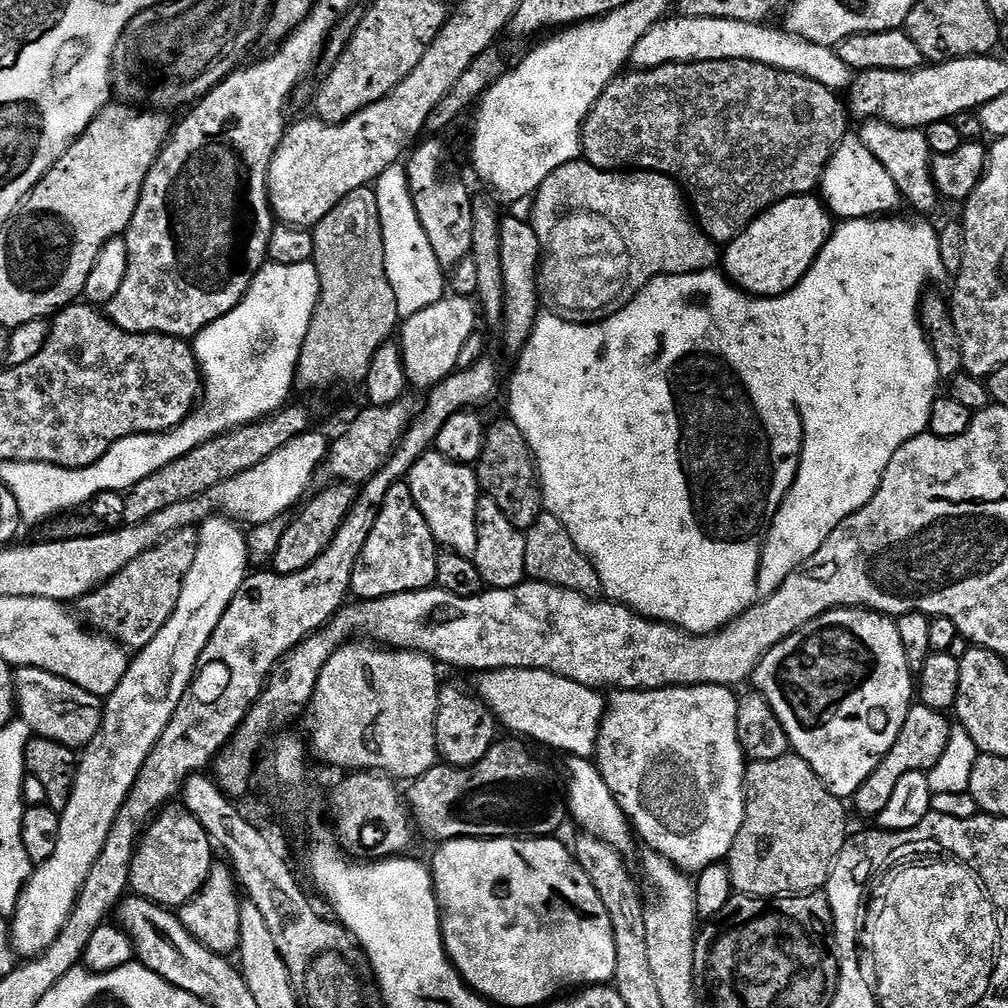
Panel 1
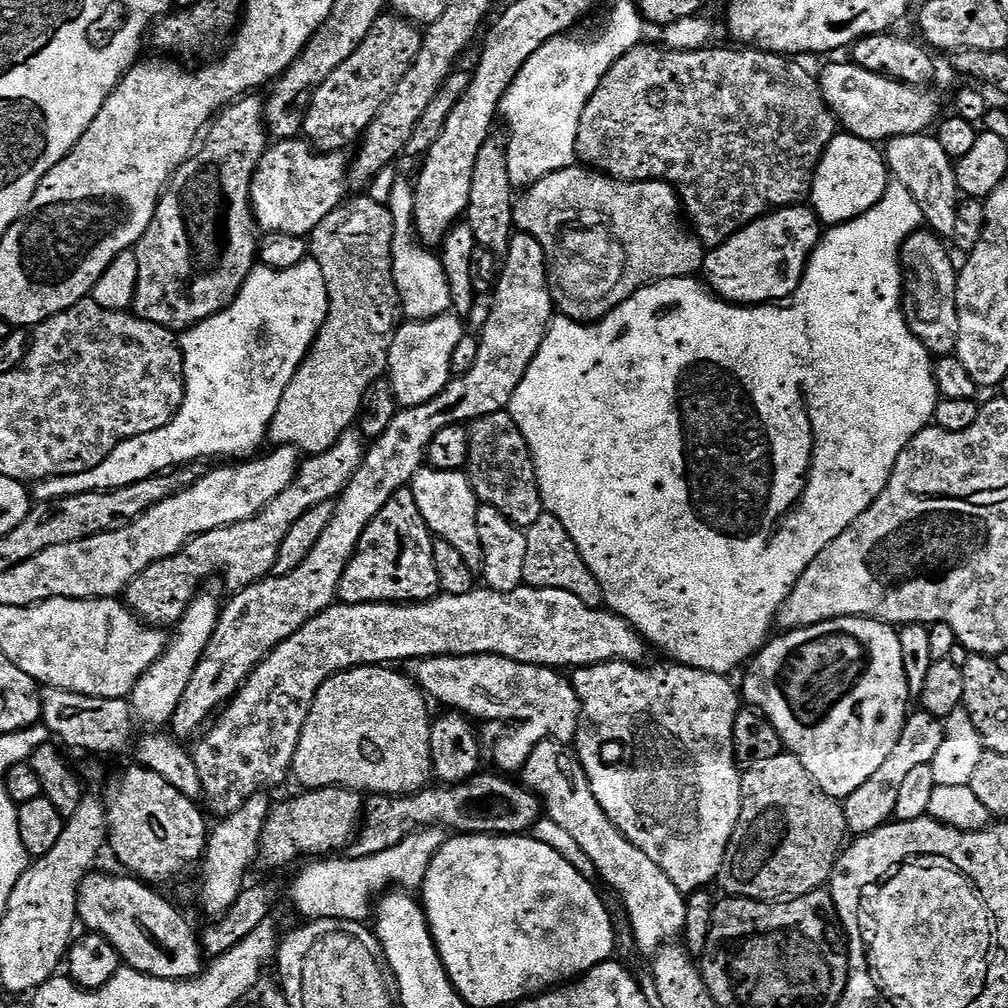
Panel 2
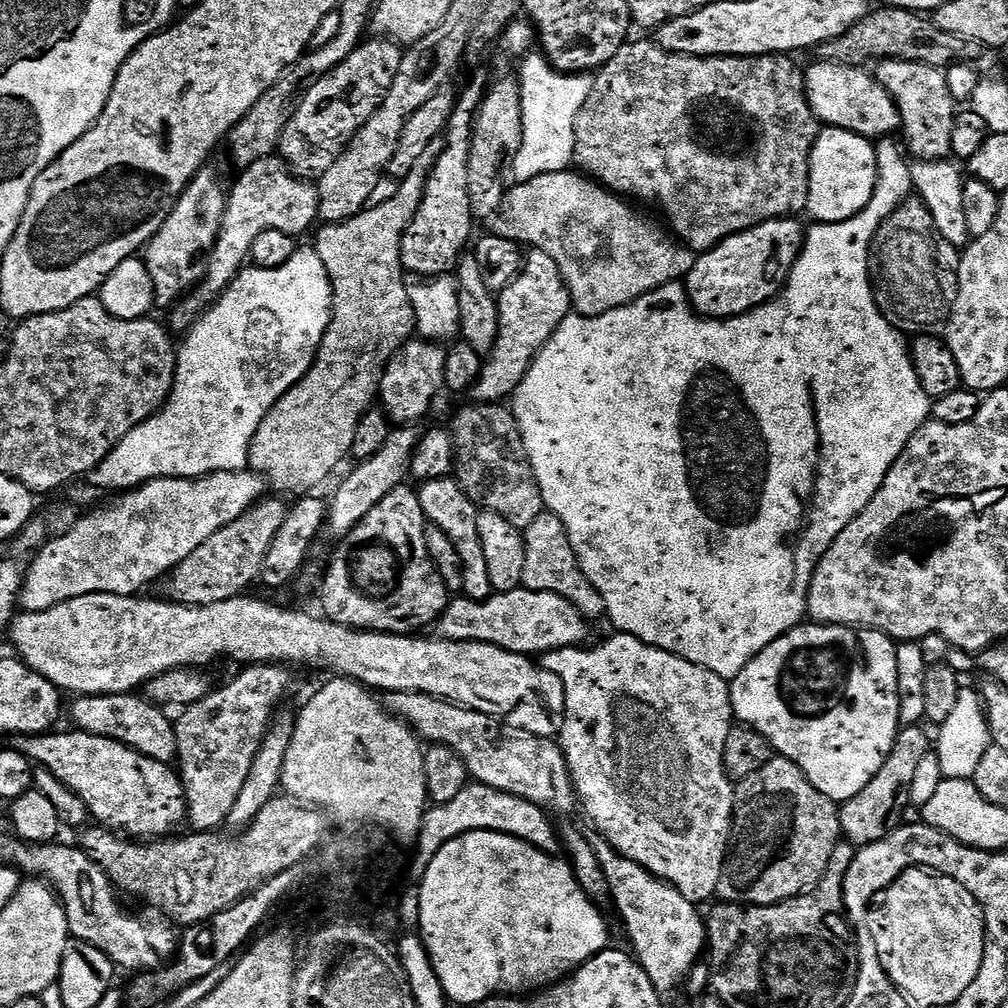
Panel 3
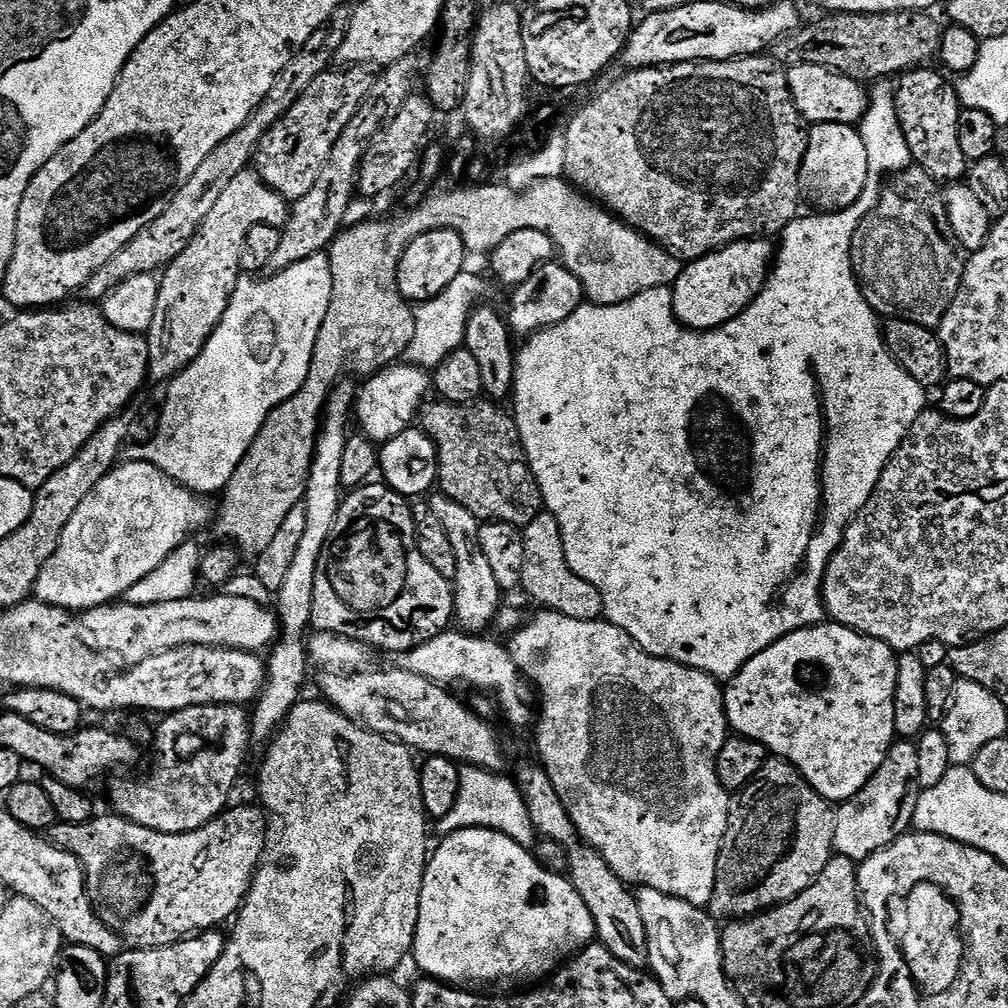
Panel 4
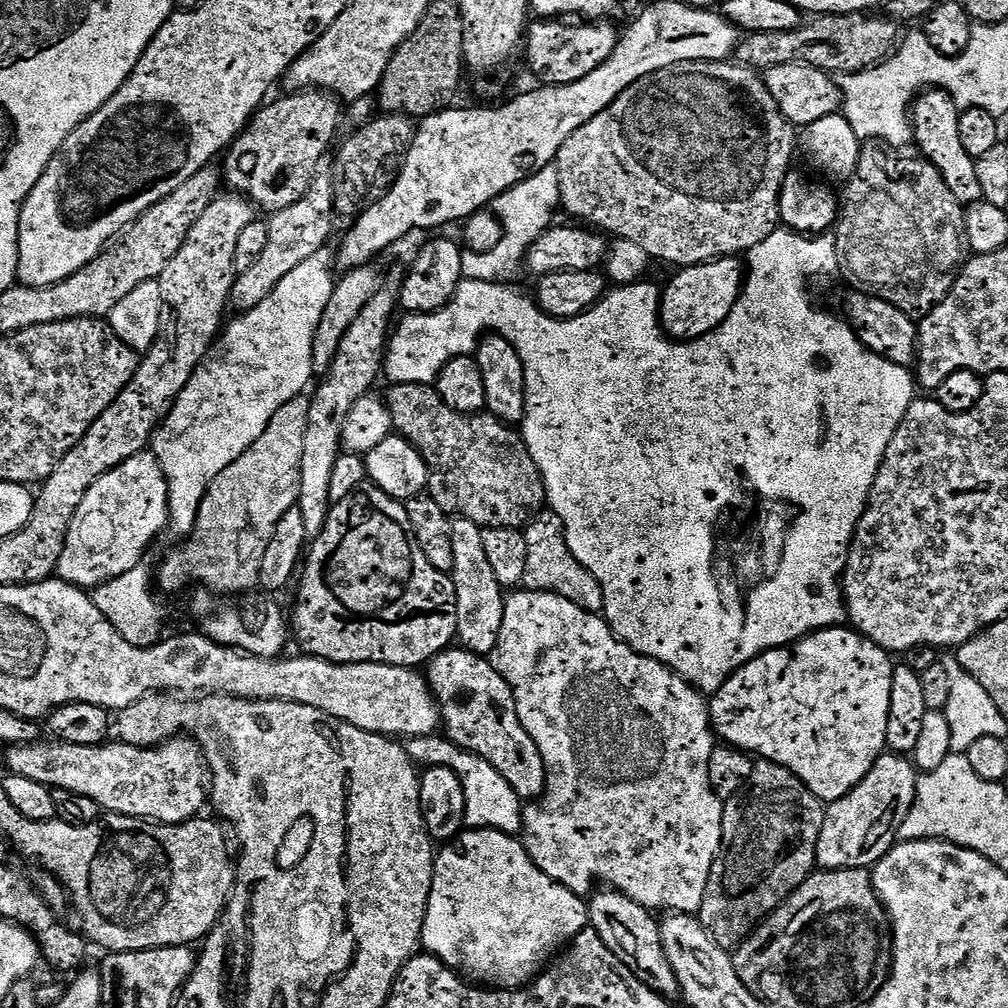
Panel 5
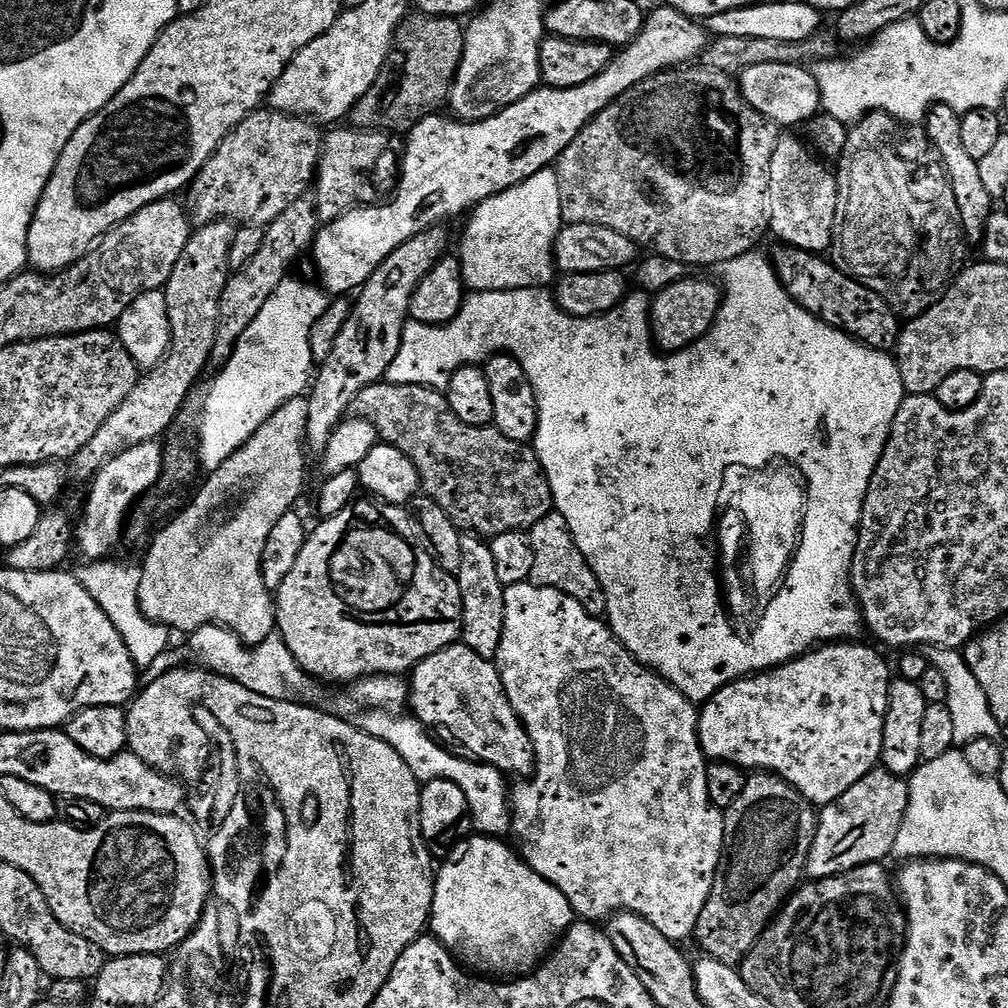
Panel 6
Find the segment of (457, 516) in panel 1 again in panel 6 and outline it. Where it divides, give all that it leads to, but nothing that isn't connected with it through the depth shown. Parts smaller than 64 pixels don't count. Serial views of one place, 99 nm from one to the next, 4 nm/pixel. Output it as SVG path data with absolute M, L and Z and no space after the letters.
M475 534L461 535L462 566L458 566L455 578L462 594L462 643L474 654L495 661L498 646L502 646L502 626L504 625L505 584L498 582L494 567L492 545L487 539Z

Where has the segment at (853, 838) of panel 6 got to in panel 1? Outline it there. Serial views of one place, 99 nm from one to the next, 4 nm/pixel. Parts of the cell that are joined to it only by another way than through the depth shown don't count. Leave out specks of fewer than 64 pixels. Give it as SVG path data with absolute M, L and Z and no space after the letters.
M913 703L896 745L885 754L868 781L856 791L854 803L862 815L879 817L880 812L886 810L890 798L894 798L894 790L898 782L906 778L906 774L930 770L940 761L954 731L953 725L948 725L948 718L945 713L928 708L925 704Z

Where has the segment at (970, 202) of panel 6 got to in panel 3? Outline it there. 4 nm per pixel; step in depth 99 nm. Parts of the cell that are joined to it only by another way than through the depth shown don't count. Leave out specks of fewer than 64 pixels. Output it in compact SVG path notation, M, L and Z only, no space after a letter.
M882 60L875 65L874 75L896 103L906 148L908 143L907 151L916 160L949 159L953 155L951 139L954 135L958 103L951 96L947 85L947 71L922 62Z

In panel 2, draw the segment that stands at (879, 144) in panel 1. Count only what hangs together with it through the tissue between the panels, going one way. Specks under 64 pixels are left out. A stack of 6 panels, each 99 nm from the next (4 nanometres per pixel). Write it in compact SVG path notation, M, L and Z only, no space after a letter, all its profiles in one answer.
M932 134L894 137L886 144L886 163L895 183L906 186L906 190L914 194L914 202L922 206L925 225L941 238L952 238L962 193L956 184L954 161L947 156L937 137Z

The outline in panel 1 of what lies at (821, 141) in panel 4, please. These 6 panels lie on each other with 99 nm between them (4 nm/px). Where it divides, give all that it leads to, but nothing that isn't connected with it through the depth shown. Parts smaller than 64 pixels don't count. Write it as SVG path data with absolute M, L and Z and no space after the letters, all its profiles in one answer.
M856 138L845 139L832 156L832 161L824 172L822 196L827 207L844 220L884 218L895 213L892 211L902 203L900 188L886 166L882 166L882 162L878 162L878 158L874 158L874 154L870 154L870 150L866 150L866 146Z

